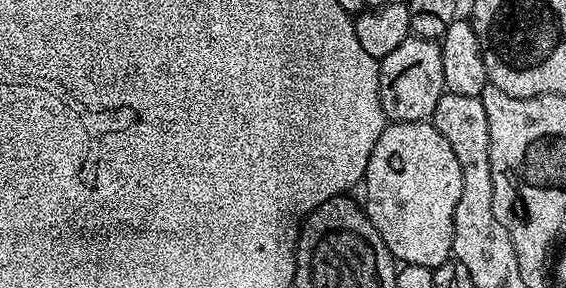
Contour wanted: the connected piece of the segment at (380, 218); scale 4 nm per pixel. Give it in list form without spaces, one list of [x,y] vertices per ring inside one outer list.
[[[430,120],[384,124],[367,164],[365,212],[396,262],[435,268],[452,256],[461,163]]]

